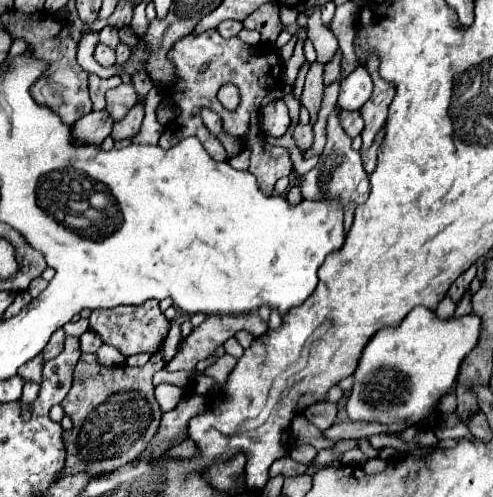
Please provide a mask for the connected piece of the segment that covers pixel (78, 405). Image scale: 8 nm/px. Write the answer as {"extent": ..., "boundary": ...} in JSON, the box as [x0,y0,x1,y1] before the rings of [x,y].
{"extent":[62,352,166,474],"boundary":[[[156,352],[150,356],[150,360],[140,366],[104,366],[98,362],[96,354],[82,353],[76,370],[74,370],[74,382],[66,398],[62,400],[64,414],[68,414],[74,422],[74,428],[64,434],[64,444],[66,444],[66,468],[64,474],[78,474],[82,470],[88,472],[106,472],[114,470],[118,466],[128,464],[134,460],[148,444],[148,440],[156,434],[156,428],[160,424],[160,408],[154,398],[154,384],[152,384],[152,374],[162,370],[166,366],[166,360],[162,358],[162,352]]]}

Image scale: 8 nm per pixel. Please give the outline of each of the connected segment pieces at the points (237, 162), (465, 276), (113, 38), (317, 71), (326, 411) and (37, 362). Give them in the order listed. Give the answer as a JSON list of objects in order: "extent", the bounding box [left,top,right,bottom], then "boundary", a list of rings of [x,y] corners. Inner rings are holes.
[{"extent":[229,148,251,170],"boundary":[[[244,148],[243,151],[236,157],[229,160],[230,165],[237,170],[248,170],[250,165],[251,151],[249,148]]]},{"extent":[448,264,476,302],"boundary":[[[472,264],[466,272],[462,272],[458,278],[456,278],[456,282],[450,286],[450,290],[448,290],[448,296],[454,300],[454,302],[458,302],[460,298],[462,298],[462,294],[468,290],[468,286],[470,286],[470,282],[472,282],[472,278],[476,276],[476,266]]]},{"extent":[98,26,120,50],"boundary":[[[106,26],[98,33],[98,35],[99,41],[104,42],[104,44],[108,45],[108,47],[113,50],[115,50],[120,43],[118,29],[116,27]]]},{"extent":[302,62,324,126],"boundary":[[[314,62],[306,74],[306,84],[302,92],[302,104],[310,112],[310,124],[314,126],[320,106],[322,106],[322,96],[324,96],[324,84],[322,84],[322,70],[324,64]]]},{"extent":[304,402,336,430],"boundary":[[[318,402],[316,406],[312,404],[304,410],[304,416],[318,430],[326,430],[326,426],[332,426],[332,422],[336,418],[336,404],[332,404],[332,402]]]},{"extent":[18,354,44,384],"boundary":[[[38,354],[38,356],[32,358],[30,362],[26,362],[26,364],[18,370],[18,374],[20,374],[26,382],[36,382],[36,384],[40,384],[40,382],[42,382],[42,364],[44,364],[44,360],[42,360],[42,356]]]}]

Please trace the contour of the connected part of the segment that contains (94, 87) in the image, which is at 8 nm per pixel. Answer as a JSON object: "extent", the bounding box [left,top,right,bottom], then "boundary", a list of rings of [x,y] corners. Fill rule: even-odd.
{"extent":[88,74,120,110],"boundary":[[[90,74],[88,82],[89,95],[90,98],[92,98],[92,110],[104,110],[104,106],[106,106],[106,102],[104,102],[104,94],[106,94],[106,90],[120,86],[120,80],[116,80],[116,78],[102,80],[99,76]]]}

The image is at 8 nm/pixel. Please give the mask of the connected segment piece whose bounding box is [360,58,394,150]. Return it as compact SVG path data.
M372 58L366 68L372 74L374 80L374 94L372 98L364 104L364 108L360 108L360 114L366 122L364 130L362 130L362 150L368 150L374 144L376 134L382 130L386 118L388 118L388 106L394 98L394 88L392 84L384 82L378 74L376 74L376 58Z

